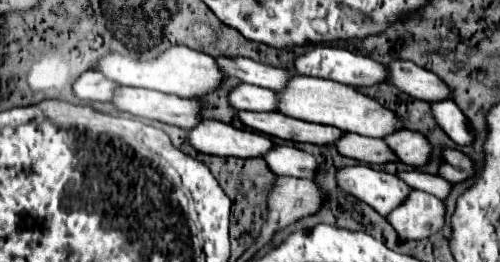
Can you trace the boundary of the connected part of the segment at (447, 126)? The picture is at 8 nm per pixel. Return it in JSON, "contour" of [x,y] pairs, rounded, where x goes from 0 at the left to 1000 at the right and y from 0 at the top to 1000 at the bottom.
{"contour":[[[876,385],[864,393],[864,431],[876,454],[880,485],[892,500],[892,515],[920,561],[944,553],[948,515],[940,500],[940,462],[920,424],[920,408],[908,385]]]}

